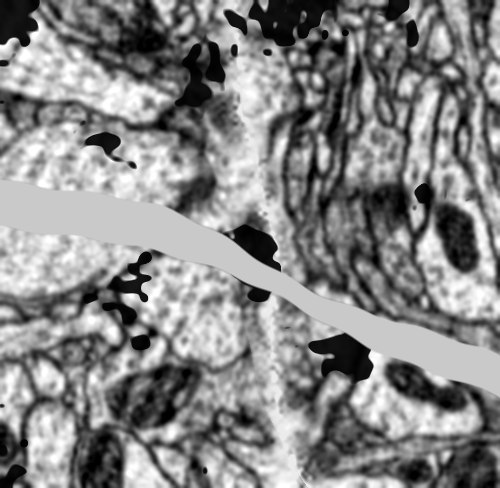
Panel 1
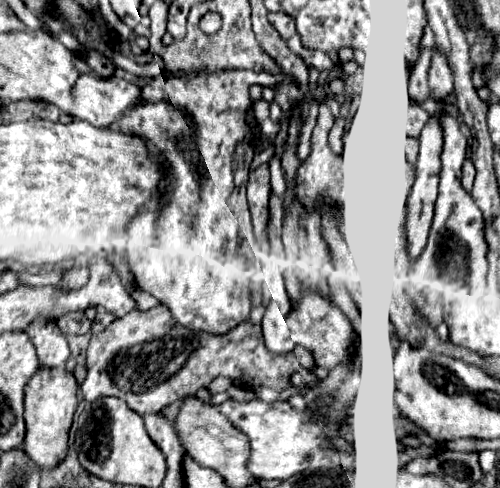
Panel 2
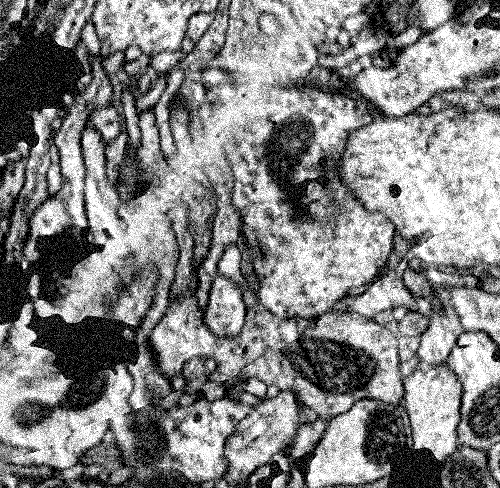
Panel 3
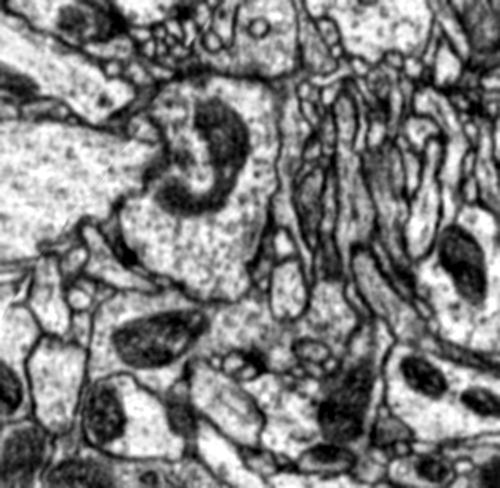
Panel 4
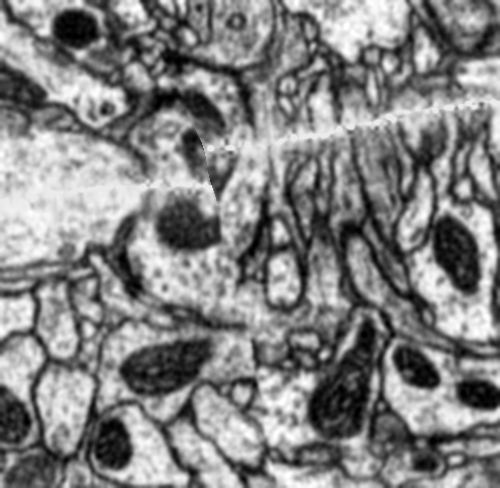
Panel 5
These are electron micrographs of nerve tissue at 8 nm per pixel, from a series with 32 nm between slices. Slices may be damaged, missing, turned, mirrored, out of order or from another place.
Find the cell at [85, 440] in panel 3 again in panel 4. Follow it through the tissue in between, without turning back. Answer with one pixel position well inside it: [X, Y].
[442, 402]

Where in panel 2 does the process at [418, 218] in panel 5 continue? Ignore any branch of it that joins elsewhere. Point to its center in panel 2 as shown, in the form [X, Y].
[426, 190]

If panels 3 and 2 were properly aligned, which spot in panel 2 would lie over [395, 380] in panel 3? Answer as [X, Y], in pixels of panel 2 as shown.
[87, 380]

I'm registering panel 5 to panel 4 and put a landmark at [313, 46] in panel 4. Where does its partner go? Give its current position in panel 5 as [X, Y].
[291, 40]

